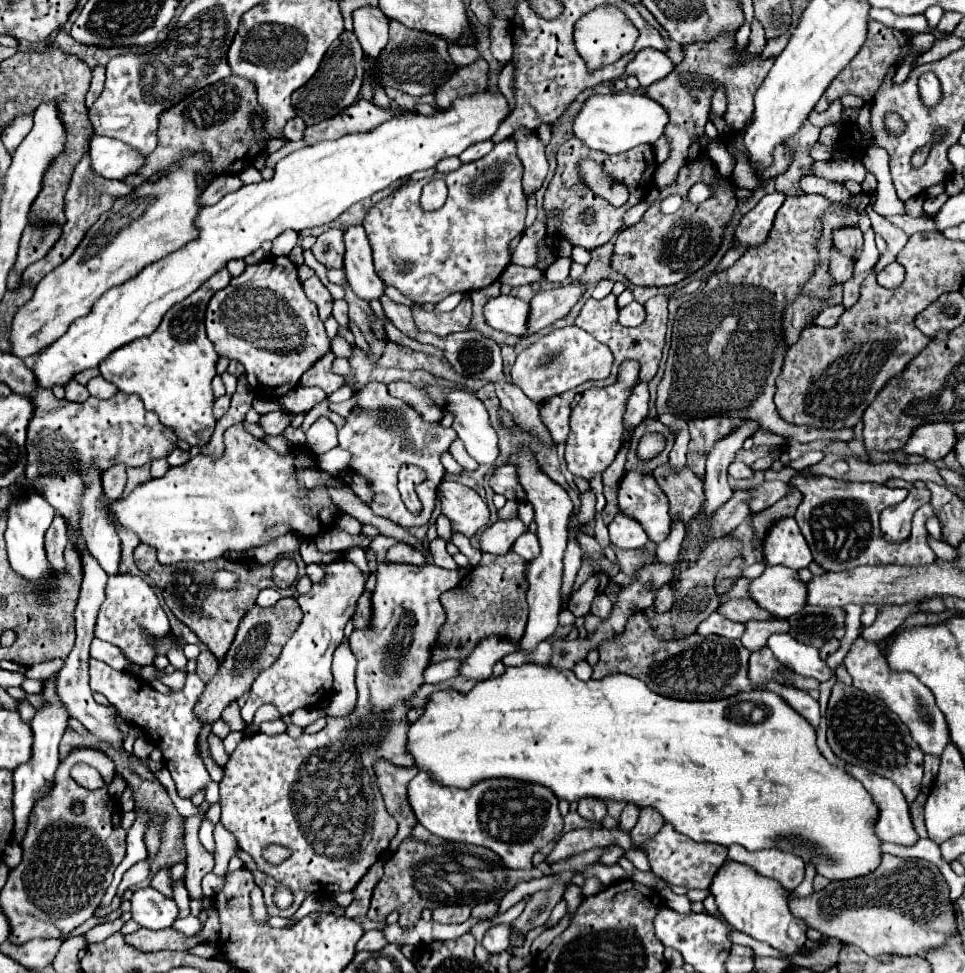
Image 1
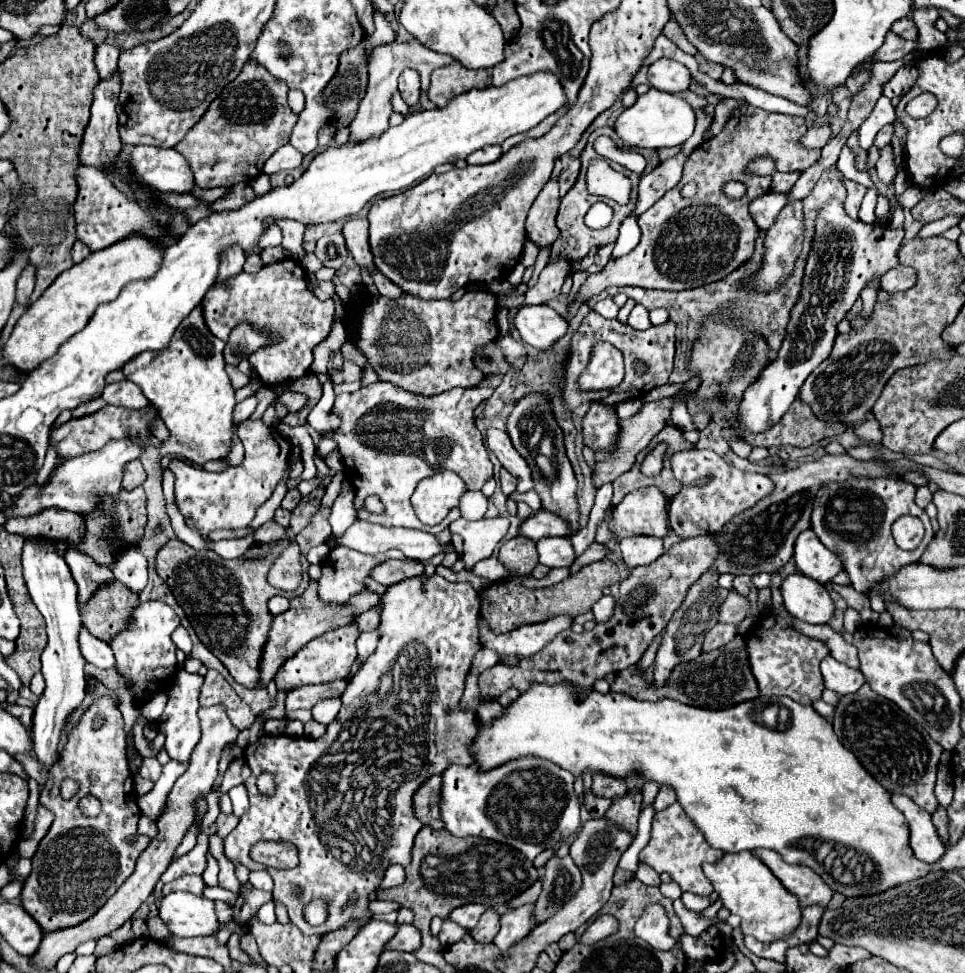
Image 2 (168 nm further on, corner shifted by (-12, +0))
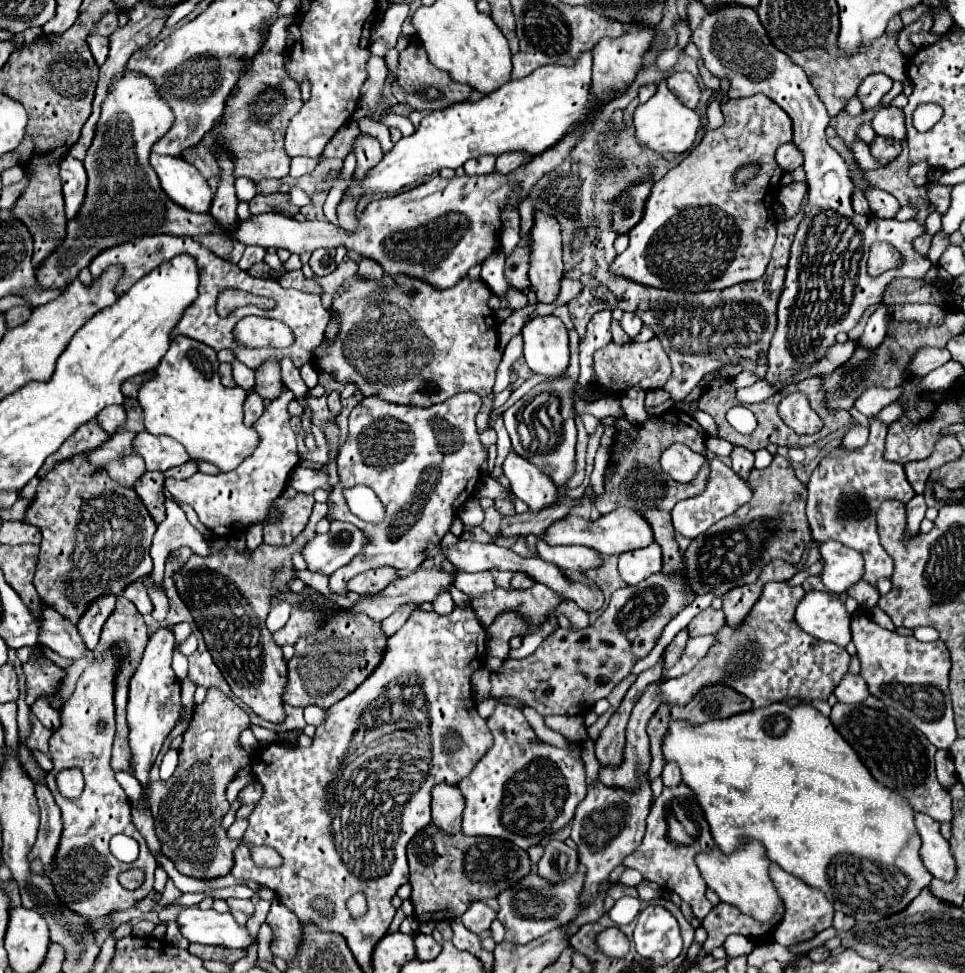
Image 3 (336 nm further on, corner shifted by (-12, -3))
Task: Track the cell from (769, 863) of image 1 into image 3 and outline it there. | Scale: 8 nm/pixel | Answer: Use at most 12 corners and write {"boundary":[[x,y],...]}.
{"boundary":[[771,865],[785,917],[771,941],[789,947],[831,927],[823,891]]}

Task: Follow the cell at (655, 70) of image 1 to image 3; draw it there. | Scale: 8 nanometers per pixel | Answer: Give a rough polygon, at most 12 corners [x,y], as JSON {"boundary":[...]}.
{"boundary":[[687,71],[667,77],[667,87],[691,109],[697,107],[701,89]]}

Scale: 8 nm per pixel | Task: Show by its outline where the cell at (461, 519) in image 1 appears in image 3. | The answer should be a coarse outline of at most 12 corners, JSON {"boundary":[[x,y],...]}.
{"boundary":[[491,571],[459,573],[455,587],[469,595],[495,589]]}

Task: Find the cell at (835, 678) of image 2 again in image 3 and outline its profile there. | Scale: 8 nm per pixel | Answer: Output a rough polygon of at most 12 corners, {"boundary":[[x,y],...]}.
{"boundary":[[847,673],[833,695],[841,703],[859,703],[869,695],[861,675]]}

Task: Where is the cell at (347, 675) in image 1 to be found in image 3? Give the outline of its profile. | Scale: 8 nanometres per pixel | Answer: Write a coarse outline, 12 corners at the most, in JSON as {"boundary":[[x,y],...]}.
{"boundary":[[401,607],[381,621],[383,635],[393,635],[411,615],[413,607]]}

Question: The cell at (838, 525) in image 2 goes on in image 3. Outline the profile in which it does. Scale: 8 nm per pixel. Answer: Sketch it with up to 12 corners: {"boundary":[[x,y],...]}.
{"boundary":[[887,425],[833,449],[807,483],[813,541],[865,559],[863,581],[893,575],[877,509],[915,491],[883,459]]}

